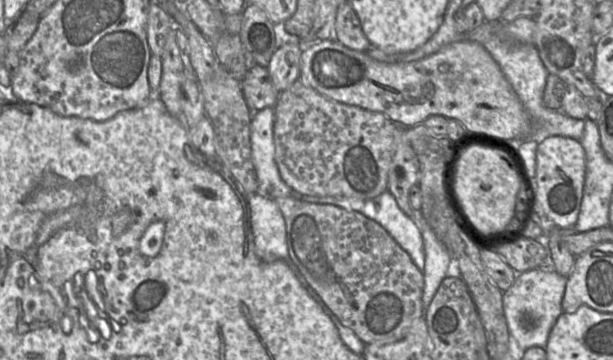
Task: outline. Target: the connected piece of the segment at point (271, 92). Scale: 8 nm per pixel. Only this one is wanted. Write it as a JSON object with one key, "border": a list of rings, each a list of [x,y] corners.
{"border":[[[251,65],[241,82],[241,89],[247,106],[257,112],[264,108],[274,108],[280,91],[275,87],[267,67]]]}

